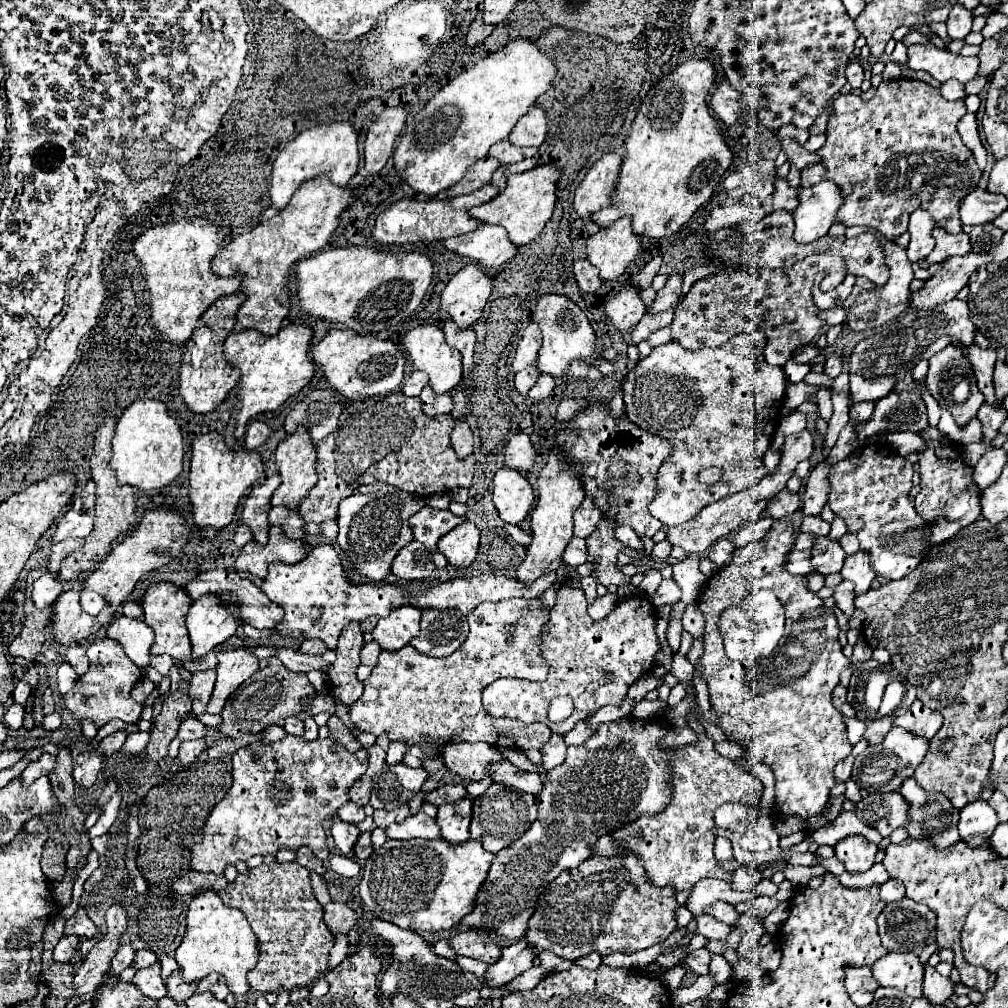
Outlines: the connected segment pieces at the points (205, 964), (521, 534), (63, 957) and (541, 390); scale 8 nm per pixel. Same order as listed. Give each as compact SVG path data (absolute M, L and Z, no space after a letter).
M206 890L194 896L188 906L186 934L176 948L174 958L182 970L184 982L200 982L208 974L222 974L232 994L246 994L250 990L246 972L258 962L256 934L238 908L224 906L214 890Z
M506 524L506 532L518 542L518 544L522 544L522 546L528 546L528 542L530 542L530 536L526 536L526 532L520 528L520 526L510 526L510 524Z
M64 936L56 946L54 946L54 962L70 962L76 954L76 948L80 944L80 938L76 936Z
M542 374L542 376L538 378L538 382L530 388L528 396L534 398L534 400L544 400L544 398L550 396L550 392L552 392L554 386L556 386L556 384L554 384L554 378L548 376L548 374Z

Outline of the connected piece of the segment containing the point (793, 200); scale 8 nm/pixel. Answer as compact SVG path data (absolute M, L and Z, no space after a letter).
M776 178L774 194L772 194L772 208L774 208L774 210L794 212L794 206L798 206L796 194L798 194L798 188L792 188L786 180Z

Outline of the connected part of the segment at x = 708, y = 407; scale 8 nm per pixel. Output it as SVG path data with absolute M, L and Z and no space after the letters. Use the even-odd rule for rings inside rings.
M762 330L734 336L718 348L702 348L698 352L690 352L678 342L668 342L654 348L650 356L640 360L626 374L622 382L622 392L628 420L644 428L646 432L658 434L674 444L674 456L670 458L670 464L664 464L658 472L658 494L648 506L650 514L662 520L664 526L688 522L704 506L728 494L746 490L768 474L762 458L780 420L786 392L786 376L782 367L766 364L764 346L766 336ZM708 466L718 466L722 470L722 476L716 484L702 484L698 480L698 474Z

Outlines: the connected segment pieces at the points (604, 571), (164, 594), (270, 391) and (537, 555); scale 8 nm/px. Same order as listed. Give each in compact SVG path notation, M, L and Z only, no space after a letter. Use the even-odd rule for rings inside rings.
M606 516L600 520L598 528L590 534L590 538L586 538L586 544L590 558L598 558L598 568L592 574L598 578L600 584L630 584L630 576L616 570L616 554L626 552L632 560L638 560L644 556L644 550L636 552L618 542L614 538L614 524L608 522Z
M156 582L156 584L148 586L148 590L144 594L144 600L142 600L142 610L144 610L144 622L156 634L156 638L152 642L152 648L150 648L150 654L170 654L172 658L176 658L180 662L192 660L190 638L188 638L186 624L184 624L184 618L186 618L186 612L190 608L190 604L192 604L192 598L186 594L184 588L180 588L176 584Z
M286 326L276 336L264 336L256 330L234 332L224 342L226 362L240 370L238 380L238 402L240 410L236 414L234 436L242 438L246 422L256 414L276 410L288 396L304 388L314 376L314 364L308 360L308 346L312 340L312 330L308 326Z
M552 454L538 476L538 504L530 512L530 532L532 542L526 550L526 560L516 570L516 580L530 586L538 576L542 576L548 566L562 558L570 538L572 538L572 514L584 500L582 484L578 482L578 466L564 466L556 454Z

